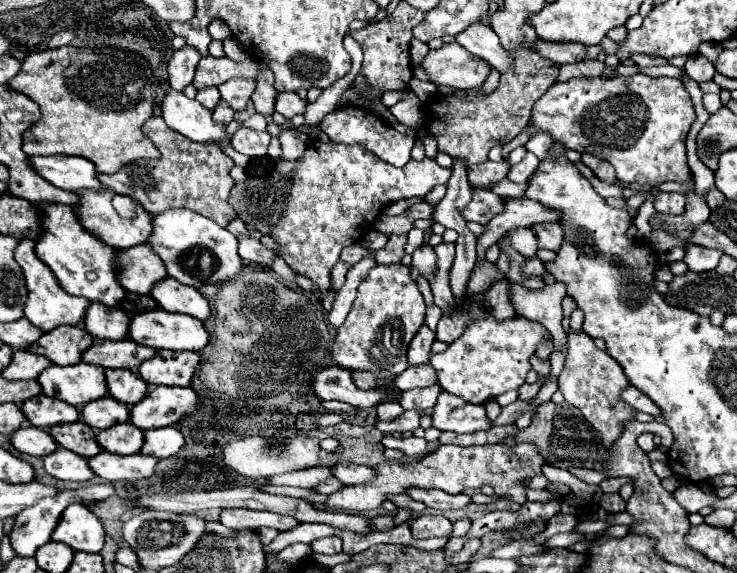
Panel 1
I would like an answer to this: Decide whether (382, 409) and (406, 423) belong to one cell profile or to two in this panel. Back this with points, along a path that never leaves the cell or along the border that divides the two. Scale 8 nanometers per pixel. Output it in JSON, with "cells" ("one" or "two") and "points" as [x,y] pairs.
{"cells":"two","points":[[377,421],[394,421],[395,419],[398,419],[401,415],[404,415],[405,410]]}

